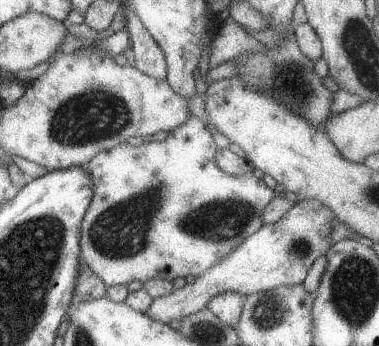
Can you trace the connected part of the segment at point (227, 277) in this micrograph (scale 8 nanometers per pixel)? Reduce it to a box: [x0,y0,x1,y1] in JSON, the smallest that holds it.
[146,199,339,325]

